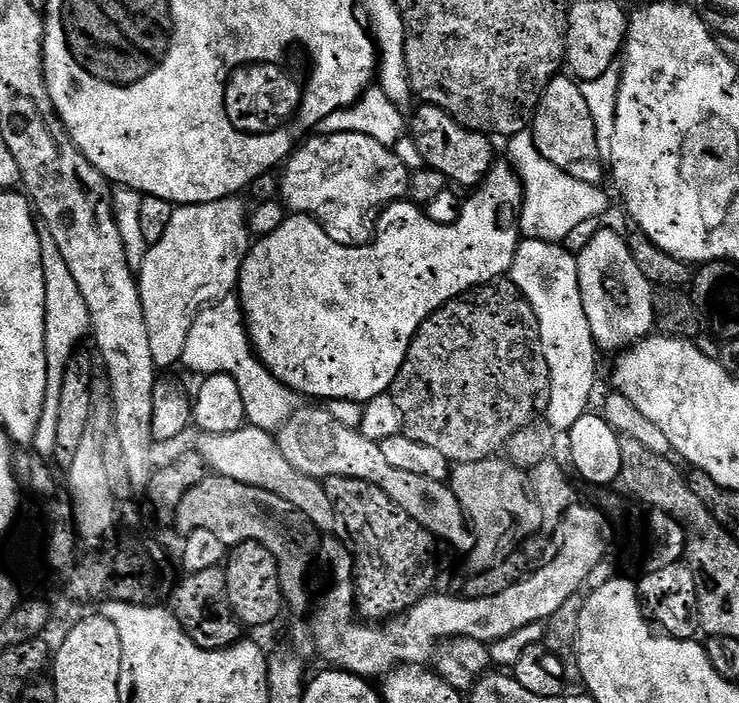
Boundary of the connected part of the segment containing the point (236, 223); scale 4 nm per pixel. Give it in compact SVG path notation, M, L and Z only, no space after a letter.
M227 196L225 200L218 202L202 202L201 204L182 204L172 209L170 226L166 226L166 234L162 234L162 239L157 244L149 247L145 254L145 260L138 269L138 283L140 285L140 301L142 302L142 314L146 318L146 334L150 336L150 354L154 356L154 362L157 369L172 368L175 364L179 365L184 358L186 350L186 338L194 326L196 317L208 307L209 304L215 304L217 300L224 300L237 291L240 282L240 268L244 264L244 258L248 255L250 247L250 212L246 207L245 201L236 196Z

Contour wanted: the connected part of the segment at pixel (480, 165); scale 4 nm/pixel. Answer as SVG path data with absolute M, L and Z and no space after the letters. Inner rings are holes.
M421 103L420 109L410 116L410 135L418 154L422 154L425 165L444 174L453 185L461 184L467 190L475 189L486 178L494 163L492 157L493 141L480 132L462 126L450 114L446 114L438 106Z

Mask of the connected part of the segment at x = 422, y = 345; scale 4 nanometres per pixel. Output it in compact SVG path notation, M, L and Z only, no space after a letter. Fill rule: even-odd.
M511 282L482 284L479 288L474 288L472 291L451 300L449 304L445 304L432 316L428 316L426 322L422 322L422 326L418 326L418 330L408 347L406 358L394 378L390 395L393 398L394 406L400 412L403 435L414 438L414 442L422 442L422 446L431 446L434 450L446 454L446 458L453 465L493 459L499 453L496 451L499 448L501 451L514 433L531 424L545 411L548 399L551 396L550 370L547 368L546 358L543 356L538 318L535 317L530 302L520 293L519 288Z

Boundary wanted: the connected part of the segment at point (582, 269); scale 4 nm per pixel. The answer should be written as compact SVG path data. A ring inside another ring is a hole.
M608 226L601 227L594 238L586 245L586 250L578 254L578 282L582 294L582 306L585 307L593 338L601 349L611 354L627 350L633 344L640 343L653 331L656 315L652 305L653 285L638 270L638 262L628 249L628 241L622 235L611 232Z

